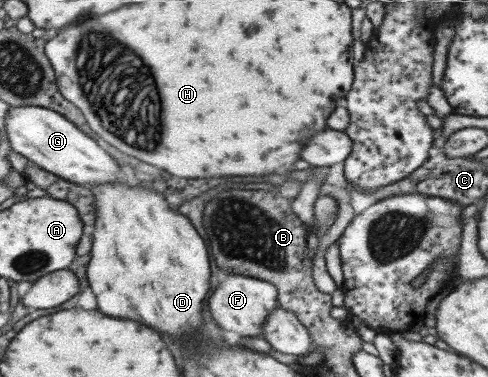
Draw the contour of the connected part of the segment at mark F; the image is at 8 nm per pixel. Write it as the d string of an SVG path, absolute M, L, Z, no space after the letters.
M226 272L216 290L208 296L206 308L224 330L238 332L242 337L260 338L268 316L279 306L277 296L277 288L270 282Z

